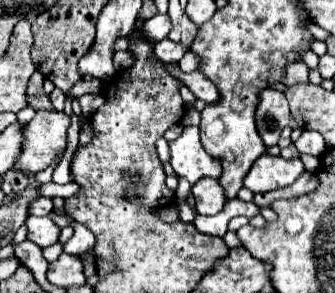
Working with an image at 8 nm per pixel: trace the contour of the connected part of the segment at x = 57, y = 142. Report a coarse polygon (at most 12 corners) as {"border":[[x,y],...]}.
{"border":[[37,111],[23,129],[19,165],[47,169],[67,145],[71,117]]}

